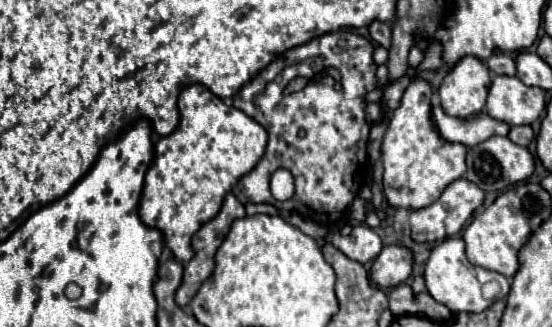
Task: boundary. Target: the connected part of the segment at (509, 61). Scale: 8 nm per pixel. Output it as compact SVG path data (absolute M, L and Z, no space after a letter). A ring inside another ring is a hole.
M495 54L495 56L491 56L487 66L493 74L503 74L503 76L515 76L517 74L517 66L515 66L515 60L511 54Z

